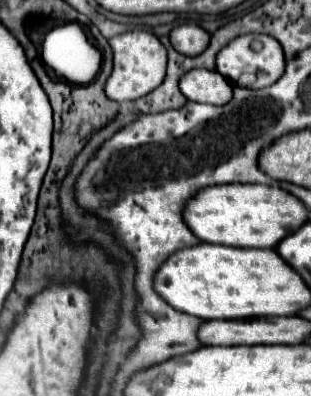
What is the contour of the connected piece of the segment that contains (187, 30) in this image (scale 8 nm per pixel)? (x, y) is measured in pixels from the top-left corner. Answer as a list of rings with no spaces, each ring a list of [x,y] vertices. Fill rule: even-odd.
[[[183,24],[173,28],[171,32],[171,44],[175,44],[175,50],[179,50],[185,56],[197,56],[203,50],[207,50],[211,34],[195,24]]]

